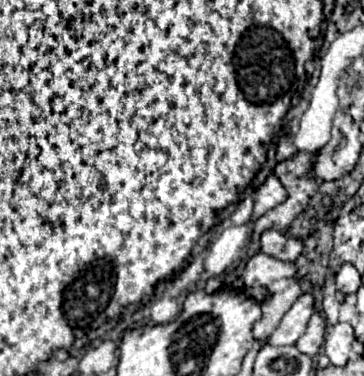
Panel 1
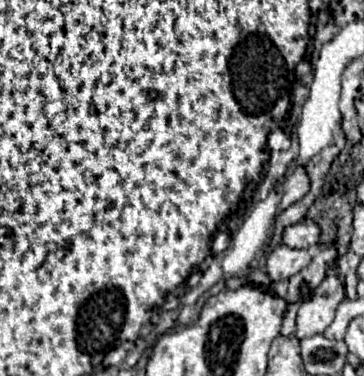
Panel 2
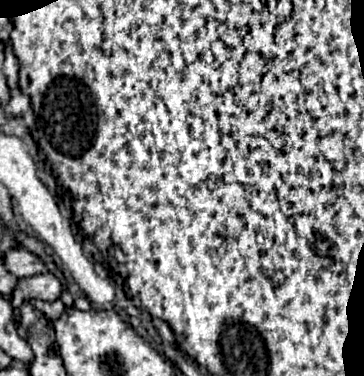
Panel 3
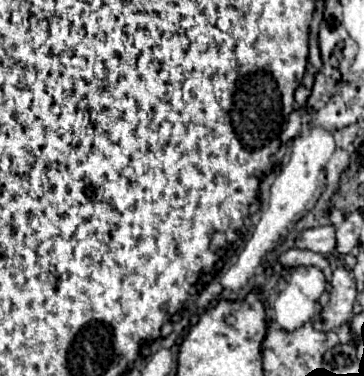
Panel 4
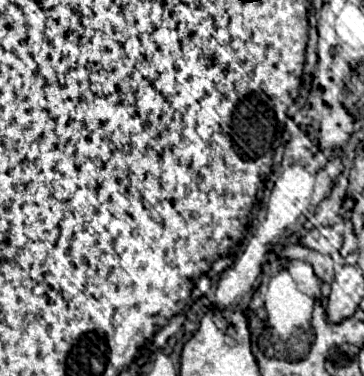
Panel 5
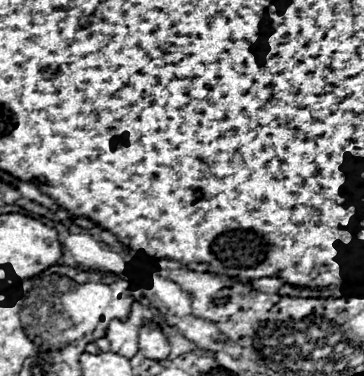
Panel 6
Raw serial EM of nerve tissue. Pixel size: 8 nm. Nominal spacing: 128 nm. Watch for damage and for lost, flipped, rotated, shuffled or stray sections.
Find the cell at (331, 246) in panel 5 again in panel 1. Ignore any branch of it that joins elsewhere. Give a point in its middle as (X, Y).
(287, 250)

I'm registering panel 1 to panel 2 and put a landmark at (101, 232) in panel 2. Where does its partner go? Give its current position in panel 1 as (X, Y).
(89, 220)

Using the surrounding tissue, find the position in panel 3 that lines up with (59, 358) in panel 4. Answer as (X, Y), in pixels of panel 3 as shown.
(281, 370)

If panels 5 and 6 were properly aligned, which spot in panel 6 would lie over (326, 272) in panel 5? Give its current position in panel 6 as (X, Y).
(121, 343)

